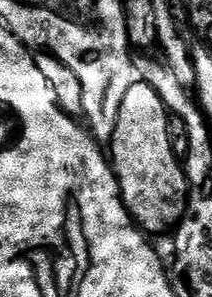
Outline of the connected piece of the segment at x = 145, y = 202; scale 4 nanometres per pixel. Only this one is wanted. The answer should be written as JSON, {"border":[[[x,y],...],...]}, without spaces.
{"border":[[[134,81],[122,92],[118,120],[114,122],[114,134],[108,143],[122,204],[130,212],[131,220],[146,233],[169,232],[186,211],[186,173],[169,145],[167,118],[162,98],[148,84]]]}

